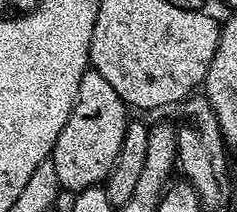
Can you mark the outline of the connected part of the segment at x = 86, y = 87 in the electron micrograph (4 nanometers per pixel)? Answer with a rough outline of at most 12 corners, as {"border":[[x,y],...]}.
{"border":[[93,69],[50,158],[65,192],[103,184],[129,108]]}

